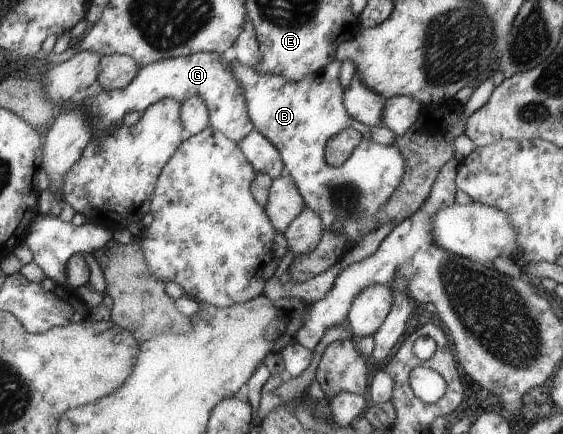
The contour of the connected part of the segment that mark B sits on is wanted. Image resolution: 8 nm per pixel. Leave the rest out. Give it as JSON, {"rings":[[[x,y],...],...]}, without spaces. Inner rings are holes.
{"rings":[[[336,59],[320,73],[306,76],[299,82],[287,80],[279,75],[258,73],[253,66],[245,66],[238,60],[227,62],[227,64],[245,91],[249,117],[256,130],[264,135],[270,143],[273,143],[280,152],[283,161],[283,175],[290,174],[294,178],[304,197],[305,205],[317,211],[324,228],[340,236],[347,236],[354,242],[364,239],[368,233],[375,232],[379,228],[377,216],[401,185],[405,175],[406,161],[404,153],[398,145],[393,143],[387,146],[374,141],[372,133],[370,133],[371,127],[352,117],[346,109],[345,90],[338,79],[341,62]],[[346,128],[359,131],[362,139],[348,160],[341,166],[331,166],[325,160],[325,149],[328,147],[330,139]]]}

